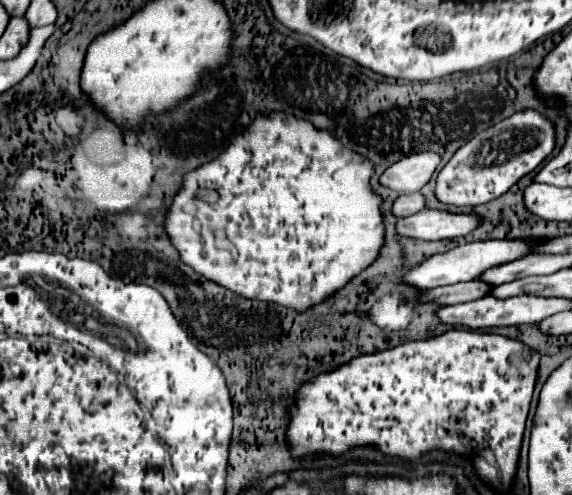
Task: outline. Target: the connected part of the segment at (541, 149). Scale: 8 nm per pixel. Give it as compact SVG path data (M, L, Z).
M537 110L515 112L513 116L489 126L465 146L437 176L437 198L453 206L477 206L491 202L515 186L525 174L533 172L555 148L555 122Z

